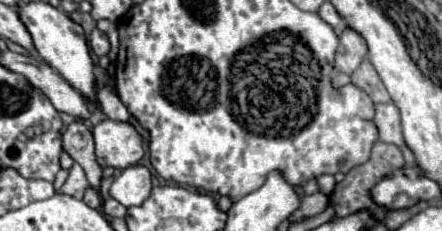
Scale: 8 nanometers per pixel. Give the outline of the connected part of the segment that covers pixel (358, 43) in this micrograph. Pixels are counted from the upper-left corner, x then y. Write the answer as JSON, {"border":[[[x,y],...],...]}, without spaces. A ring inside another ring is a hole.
{"border":[[[346,26],[346,30],[340,36],[340,48],[336,52],[334,68],[340,72],[354,72],[354,68],[366,58],[366,52],[366,40],[356,30]]]}

